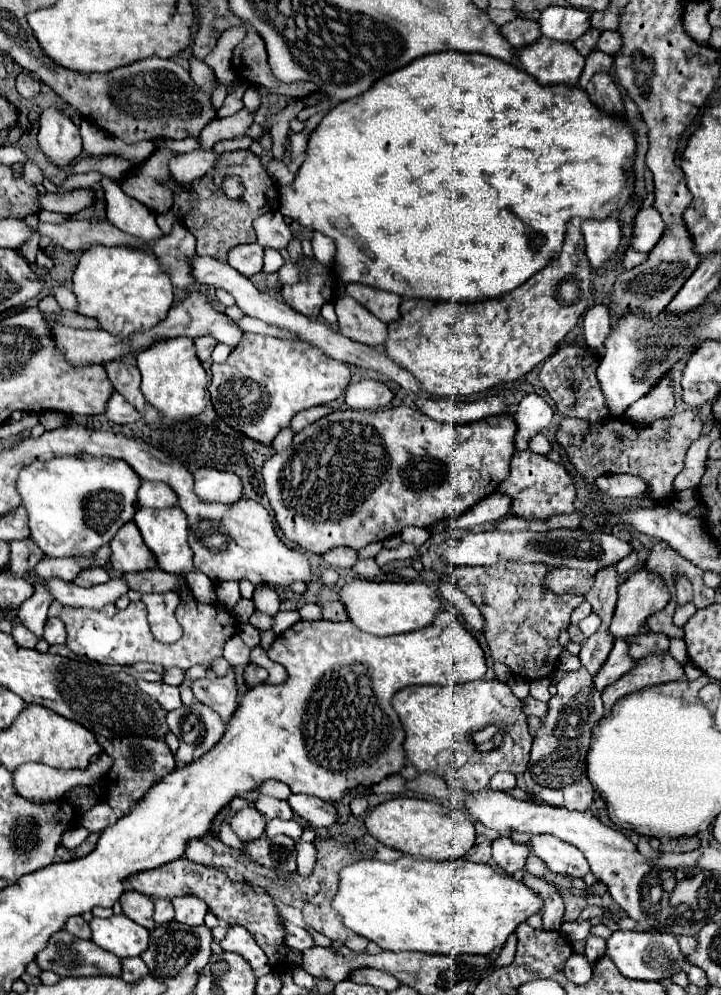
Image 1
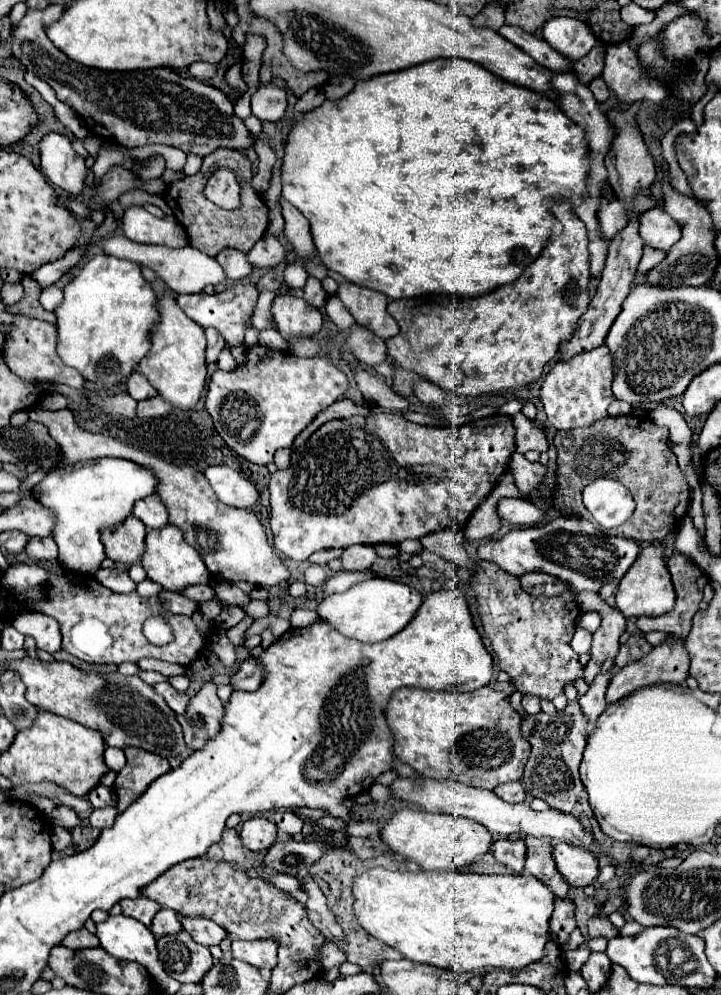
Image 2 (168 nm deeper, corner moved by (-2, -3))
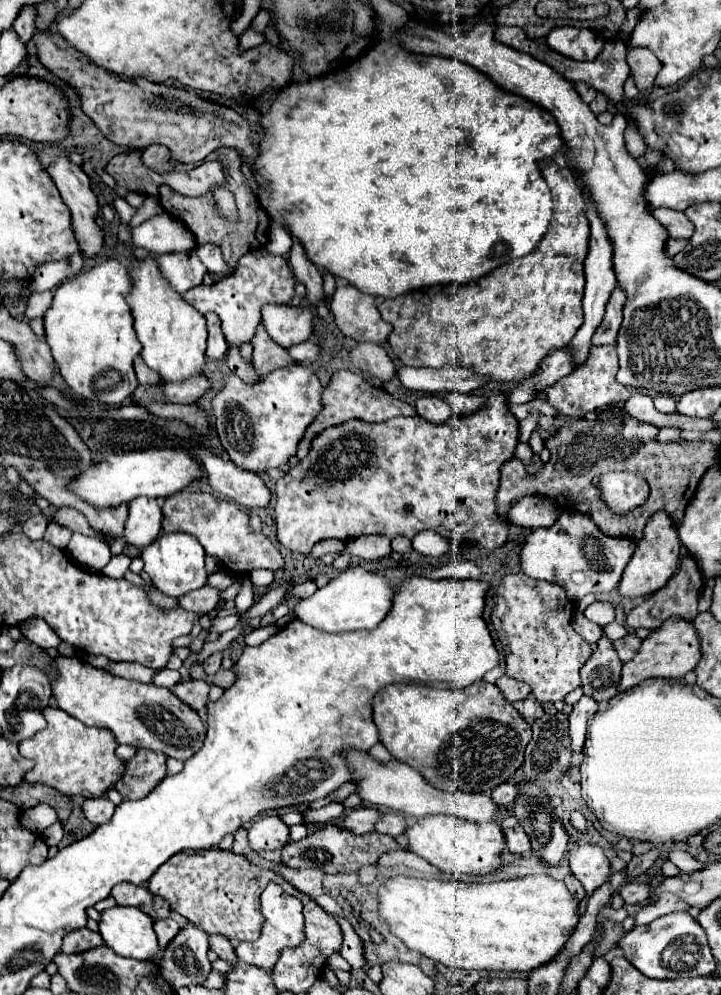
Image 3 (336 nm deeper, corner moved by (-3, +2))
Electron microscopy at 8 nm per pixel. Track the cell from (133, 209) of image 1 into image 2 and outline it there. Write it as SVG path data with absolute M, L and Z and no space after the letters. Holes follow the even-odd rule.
M129 206L123 210L123 234L141 244L165 244L171 248L187 246L187 234L173 216L155 218L143 206Z

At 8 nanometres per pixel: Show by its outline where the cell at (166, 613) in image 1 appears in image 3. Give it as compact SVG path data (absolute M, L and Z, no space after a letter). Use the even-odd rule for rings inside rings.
M204 585L202 589L186 593L178 601L180 601L182 609L204 615L204 613L210 613L210 611L216 609L216 605L220 601L220 589L212 589L210 585Z

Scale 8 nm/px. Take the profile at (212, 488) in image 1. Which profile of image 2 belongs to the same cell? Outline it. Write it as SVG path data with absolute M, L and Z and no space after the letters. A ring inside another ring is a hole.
M209 466L205 470L205 478L209 480L215 496L227 506L251 508L259 498L257 488L233 468Z

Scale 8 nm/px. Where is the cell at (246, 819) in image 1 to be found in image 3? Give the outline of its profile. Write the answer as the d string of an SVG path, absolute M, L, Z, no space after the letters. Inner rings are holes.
M260 817L248 829L250 847L258 853L262 851L276 851L290 843L290 827L284 825L280 817Z

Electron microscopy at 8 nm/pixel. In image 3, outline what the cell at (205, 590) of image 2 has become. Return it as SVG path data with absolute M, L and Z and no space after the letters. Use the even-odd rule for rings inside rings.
M220 569L220 571L212 573L212 575L208 575L208 585L218 587L220 591L224 591L226 587L230 587L230 585L232 585L232 573L228 573L228 571Z

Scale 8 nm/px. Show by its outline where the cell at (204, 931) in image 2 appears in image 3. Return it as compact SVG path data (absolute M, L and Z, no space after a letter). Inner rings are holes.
M210 935L210 949L216 951L218 957L222 961L226 961L230 967L238 963L238 957L236 957L236 953L234 953L234 949L232 949L232 945L230 945L230 941L226 937L222 937L222 935Z

